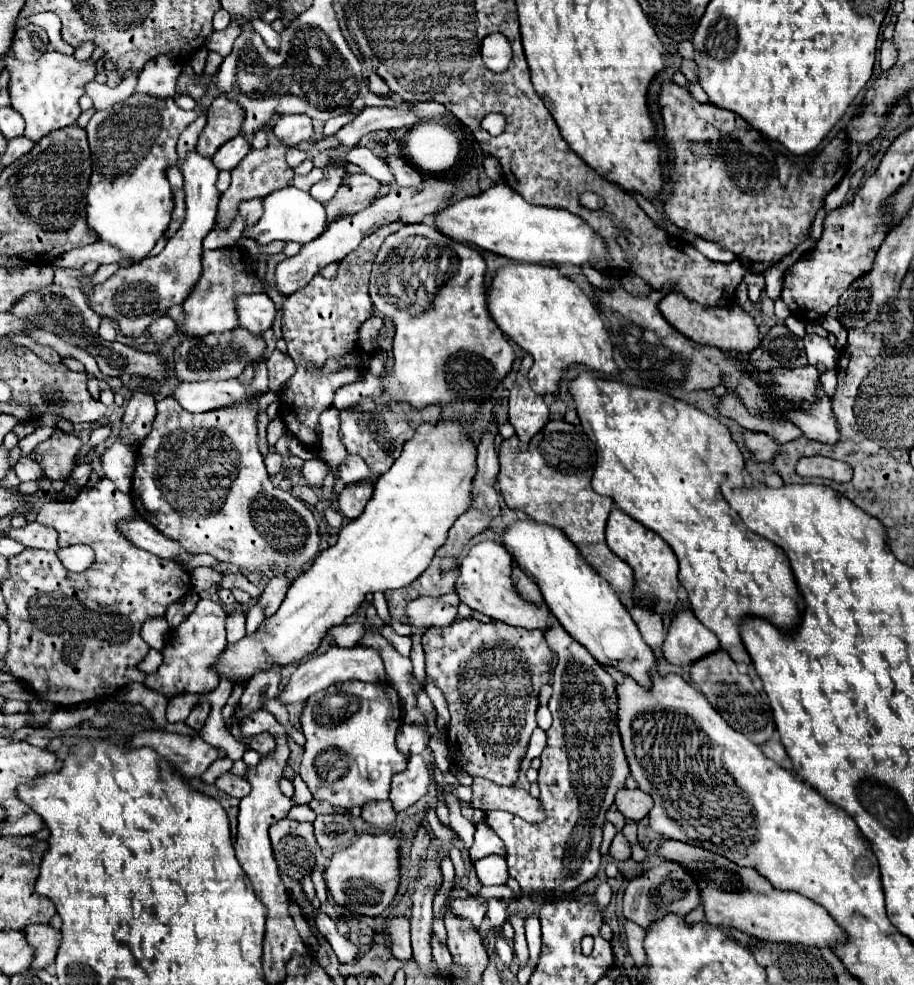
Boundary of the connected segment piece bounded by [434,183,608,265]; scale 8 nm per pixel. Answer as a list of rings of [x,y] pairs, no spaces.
[[[498,183],[476,197],[464,197],[434,215],[438,231],[454,241],[472,243],[484,251],[522,263],[572,263],[582,265],[608,257],[606,243],[576,215],[564,209],[532,207],[512,187]]]

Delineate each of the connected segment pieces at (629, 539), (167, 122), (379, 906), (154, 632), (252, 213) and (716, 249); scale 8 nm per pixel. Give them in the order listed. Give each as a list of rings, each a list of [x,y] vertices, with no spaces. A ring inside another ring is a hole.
[[[614,507],[608,517],[606,543],[634,571],[636,587],[632,589],[632,597],[634,597],[634,603],[636,603],[636,597],[640,599],[640,605],[636,605],[636,607],[642,607],[642,609],[648,609],[648,611],[654,611],[660,615],[672,613],[678,603],[676,591],[678,591],[680,583],[678,583],[678,561],[676,561],[676,555],[670,549],[670,545],[660,535],[646,529],[642,523],[638,523],[636,519],[626,515],[618,507]],[[648,601],[652,601],[652,603],[648,603]]]
[[[132,93],[128,99],[112,105],[110,109],[96,111],[86,125],[90,151],[92,151],[92,177],[86,191],[86,219],[88,225],[98,233],[98,237],[130,257],[144,257],[170,223],[170,213],[174,209],[174,195],[166,179],[166,169],[176,163],[176,141],[180,133],[198,117],[200,107],[194,111],[182,111],[176,107],[174,99],[156,99],[144,93]]]
[[[394,833],[358,835],[352,847],[336,853],[324,871],[326,887],[338,905],[368,917],[378,917],[394,901],[400,887],[400,849],[402,841]]]
[[[152,617],[142,625],[142,639],[156,651],[164,649],[166,635],[168,635],[168,621],[164,617]]]
[[[258,197],[258,199],[252,199],[252,201],[240,203],[238,213],[248,221],[248,225],[254,225],[262,215],[262,199]]]
[[[696,239],[692,241],[692,245],[702,253],[706,255],[708,259],[712,259],[715,262],[731,263],[736,260],[737,257],[729,250],[724,250],[718,243],[714,241],[704,241],[704,239]]]

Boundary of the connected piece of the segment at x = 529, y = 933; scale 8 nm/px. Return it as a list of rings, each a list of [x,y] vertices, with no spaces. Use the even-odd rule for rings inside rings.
[[[538,915],[526,917],[526,939],[528,939],[528,949],[530,949],[530,961],[536,965],[538,957],[540,957],[540,921],[538,921]]]

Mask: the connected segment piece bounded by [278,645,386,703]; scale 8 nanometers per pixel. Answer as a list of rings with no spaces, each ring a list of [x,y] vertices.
[[[362,645],[352,647],[352,649],[332,647],[324,655],[310,657],[308,661],[298,665],[298,669],[292,675],[288,687],[278,695],[278,699],[284,701],[284,703],[306,701],[310,695],[322,691],[324,687],[330,687],[334,683],[344,683],[344,681],[350,681],[350,679],[358,679],[358,681],[364,681],[364,683],[384,683],[386,673],[384,673],[380,653],[376,653],[376,649],[372,649],[372,647],[362,647]]]

